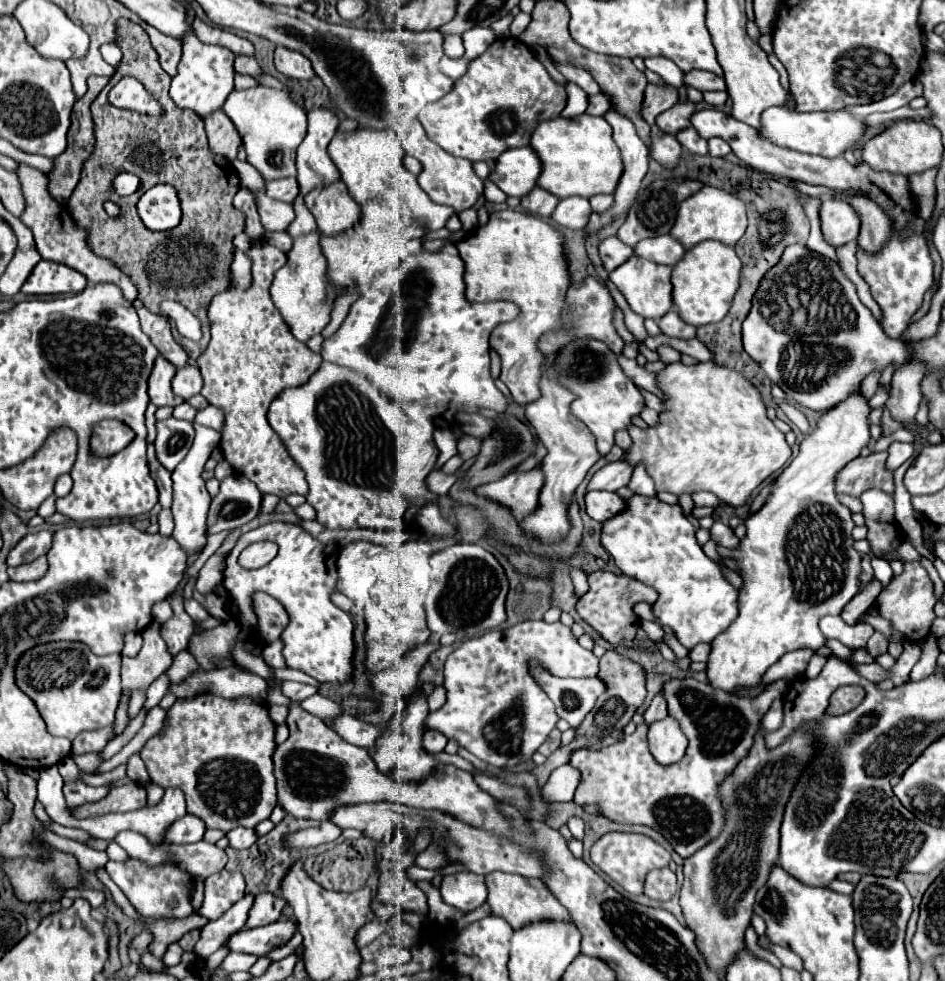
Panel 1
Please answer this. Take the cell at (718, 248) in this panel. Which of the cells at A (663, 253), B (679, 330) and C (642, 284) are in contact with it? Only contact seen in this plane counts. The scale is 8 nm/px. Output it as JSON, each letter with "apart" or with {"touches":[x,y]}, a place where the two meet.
{"A":{"touches":[680,259]},"B":{"touches":[683,319]},"C":{"touches":[671,287]}}

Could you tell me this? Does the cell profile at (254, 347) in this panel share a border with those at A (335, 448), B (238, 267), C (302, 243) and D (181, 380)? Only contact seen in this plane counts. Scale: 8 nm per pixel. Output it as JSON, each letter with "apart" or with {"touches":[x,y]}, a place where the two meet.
{"A":{"touches":[278,433]},"B":{"touches":[250,272]},"C":{"touches":[276,305]},"D":{"touches":[201,377]}}

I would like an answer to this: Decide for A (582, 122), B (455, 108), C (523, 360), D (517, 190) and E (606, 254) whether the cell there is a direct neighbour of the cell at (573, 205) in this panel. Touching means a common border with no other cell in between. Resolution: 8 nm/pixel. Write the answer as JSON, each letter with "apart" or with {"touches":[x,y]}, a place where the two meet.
{"A":{"touches":[575,195]},"B":"apart","C":{"touches":[554,224]},"D":"apart","E":"apart"}

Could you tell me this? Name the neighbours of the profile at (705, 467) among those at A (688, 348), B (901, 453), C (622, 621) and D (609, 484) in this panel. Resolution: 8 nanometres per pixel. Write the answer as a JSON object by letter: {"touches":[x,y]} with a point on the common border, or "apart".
{"A":{"touches":[704,361]},"B":"apart","C":"apart","D":{"touches":[628,463]}}

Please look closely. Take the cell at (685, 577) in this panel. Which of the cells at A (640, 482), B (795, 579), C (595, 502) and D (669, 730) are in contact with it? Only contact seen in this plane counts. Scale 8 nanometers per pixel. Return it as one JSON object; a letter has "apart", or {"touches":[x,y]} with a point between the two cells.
{"A":{"touches":[645,495]},"B":{"touches":[732,621]},"C":{"touches":[618,513]},"D":"apart"}

